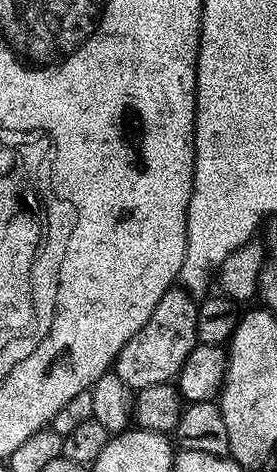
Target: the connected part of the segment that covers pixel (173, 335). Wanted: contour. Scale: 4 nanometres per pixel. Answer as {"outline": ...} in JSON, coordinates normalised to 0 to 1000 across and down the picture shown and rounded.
{"outline":[[[682,612],[603,614],[596,627],[567,636],[567,653],[552,653],[552,669],[523,678],[509,703],[495,703],[495,712],[480,712],[451,737],[437,737],[415,758],[412,792],[451,805],[477,831],[520,826],[552,814],[617,809],[668,771],[690,739],[718,725],[715,661],[718,648]]]}

